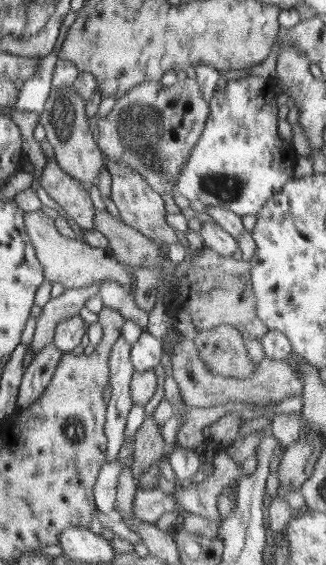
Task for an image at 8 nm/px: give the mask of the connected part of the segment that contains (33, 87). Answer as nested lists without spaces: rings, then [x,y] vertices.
[[[53,53],[42,57],[35,55],[36,74],[26,80],[20,89],[16,111],[37,112],[39,115],[43,112],[44,104],[52,91],[51,80],[58,59],[59,56]]]

